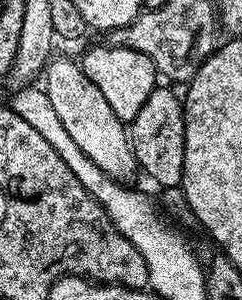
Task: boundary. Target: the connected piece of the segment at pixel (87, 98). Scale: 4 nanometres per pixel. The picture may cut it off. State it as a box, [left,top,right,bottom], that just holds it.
[42,56,138,185]

